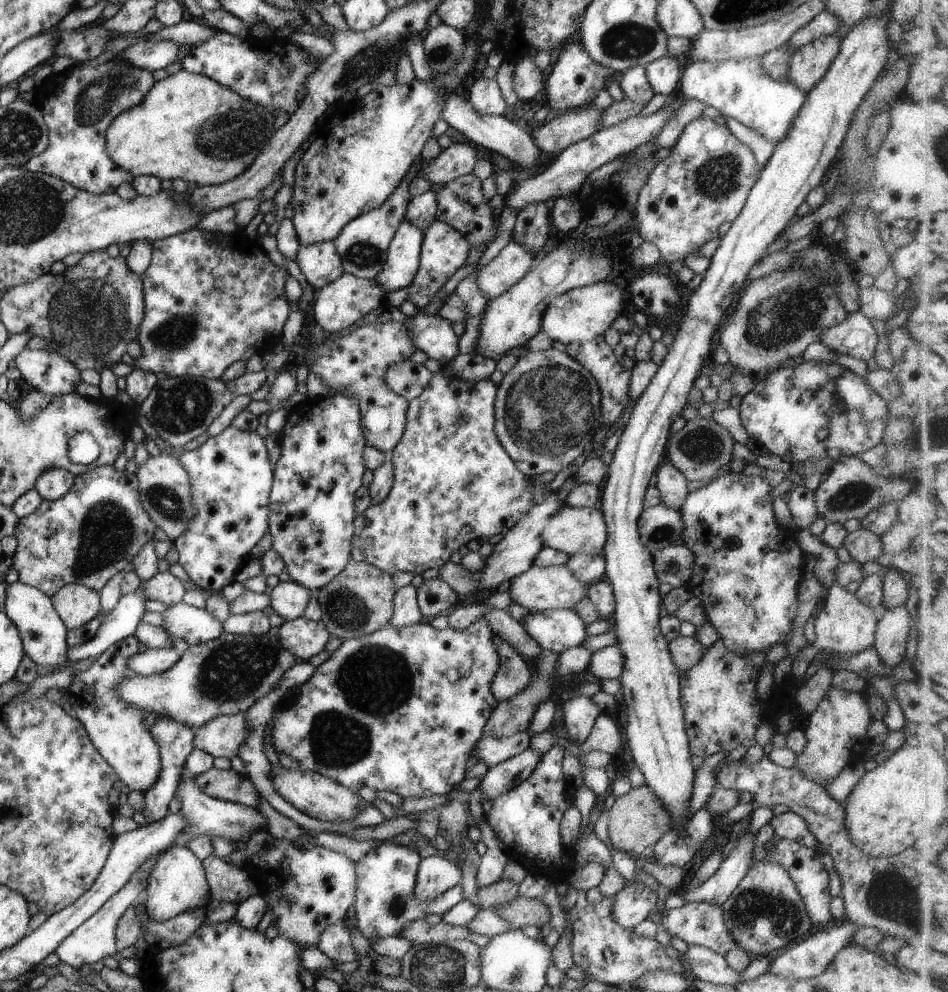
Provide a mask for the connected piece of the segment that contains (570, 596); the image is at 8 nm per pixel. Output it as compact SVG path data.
M533 564L528 570L510 581L508 590L511 600L515 603L529 611L543 611L546 609L573 609L575 604L586 596L587 588L565 564L549 567L537 567Z

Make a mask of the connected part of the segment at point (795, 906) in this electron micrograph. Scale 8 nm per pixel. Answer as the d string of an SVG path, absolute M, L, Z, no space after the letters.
M752 862L746 876L736 885L721 906L726 930L735 944L753 957L776 955L786 947L810 936L815 930L809 919L806 903L788 871L778 863Z

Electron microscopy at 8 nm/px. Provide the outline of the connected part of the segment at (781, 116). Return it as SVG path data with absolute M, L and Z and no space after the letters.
M760 58L690 63L682 73L680 86L686 99L696 99L707 106L713 106L726 116L756 130L774 145L791 129L796 113L807 95L786 79L778 82L770 78L761 69Z

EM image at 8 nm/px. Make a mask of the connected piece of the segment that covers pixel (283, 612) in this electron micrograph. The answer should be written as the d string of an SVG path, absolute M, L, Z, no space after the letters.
M294 581L279 582L270 592L270 606L285 621L303 616L306 605L310 602L312 591Z

